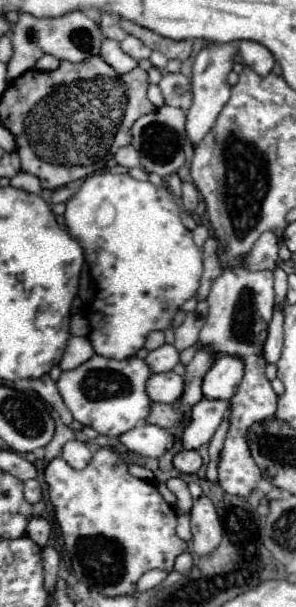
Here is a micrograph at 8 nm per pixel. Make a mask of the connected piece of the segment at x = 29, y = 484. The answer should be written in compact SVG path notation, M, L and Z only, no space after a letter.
M27 480L23 492L25 492L27 502L31 502L31 504L35 504L37 500L41 500L41 486L39 486L37 480Z

